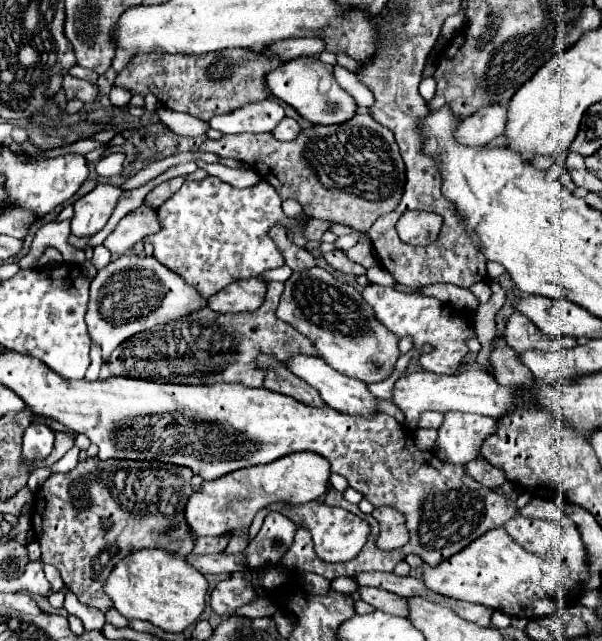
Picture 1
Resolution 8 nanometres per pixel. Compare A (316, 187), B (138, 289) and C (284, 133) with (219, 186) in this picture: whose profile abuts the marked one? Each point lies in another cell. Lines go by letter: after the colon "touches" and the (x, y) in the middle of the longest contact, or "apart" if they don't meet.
A: touches (273, 188)
B: touches (181, 277)
C: apart

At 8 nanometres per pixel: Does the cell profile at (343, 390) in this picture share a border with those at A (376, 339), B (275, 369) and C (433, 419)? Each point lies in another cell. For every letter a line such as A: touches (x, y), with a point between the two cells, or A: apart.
A: touches (341, 372)
B: touches (306, 382)
C: apart

